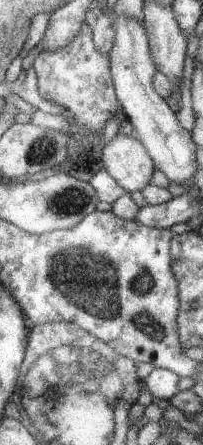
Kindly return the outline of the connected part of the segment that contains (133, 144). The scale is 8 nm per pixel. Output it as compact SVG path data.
M119 131L111 140L104 141L104 168L127 192L142 191L149 184L155 164L147 148L136 135Z

